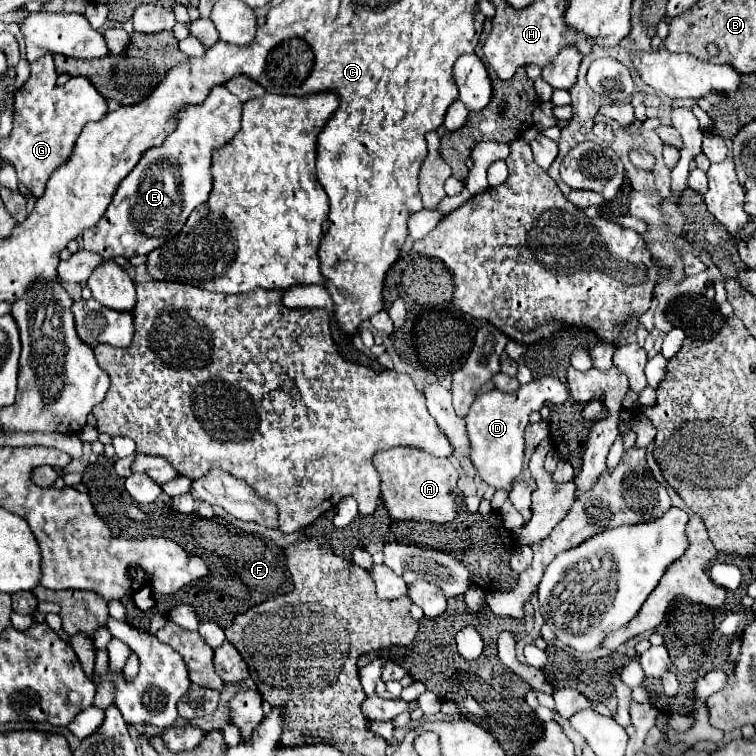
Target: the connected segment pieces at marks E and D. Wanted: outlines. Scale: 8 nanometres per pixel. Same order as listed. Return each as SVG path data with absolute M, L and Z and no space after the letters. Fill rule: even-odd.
M216 87L216 91L212 91L212 95L208 95L208 99L200 107L186 107L184 115L180 115L176 131L168 135L164 145L148 149L142 155L140 163L134 167L134 171L120 183L108 211L104 213L104 219L100 219L94 227L84 231L82 235L84 249L100 253L106 261L118 255L130 259L134 255L148 255L152 249L172 239L184 227L188 215L198 205L206 203L212 187L212 171L210 171L212 153L230 143L234 135L240 131L242 107L240 100L226 87Z
M542 377L522 385L514 393L502 393L490 389L480 393L466 417L466 431L470 441L470 459L478 475L496 489L512 489L512 483L518 479L524 461L524 427L528 425L528 415L540 411L540 407L552 399L554 403L564 403L568 399L568 388L554 377ZM558 397L558 401L556 401Z

